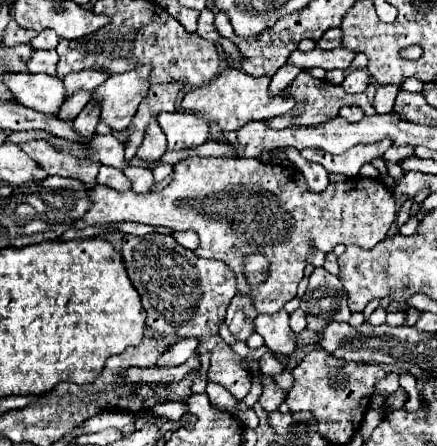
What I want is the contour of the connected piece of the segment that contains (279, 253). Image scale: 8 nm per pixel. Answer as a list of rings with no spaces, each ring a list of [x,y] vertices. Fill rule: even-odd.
[[[186,158],[174,166],[170,184],[160,192],[118,192],[98,184],[92,188],[92,200],[94,206],[82,218],[76,220],[74,228],[112,222],[142,222],[152,226],[168,226],[170,230],[194,230],[200,236],[200,246],[196,248],[196,254],[202,258],[224,260],[238,276],[238,292],[250,294],[260,314],[274,314],[296,296],[296,286],[304,274],[306,258],[312,250],[328,254],[338,244],[374,248],[386,238],[392,222],[396,220],[394,198],[380,180],[356,176],[338,184],[330,184],[324,192],[316,194],[308,190],[304,176],[296,168],[260,162],[258,158]],[[250,254],[264,254],[270,264],[268,278],[260,286],[250,286],[244,278],[244,260]]]

